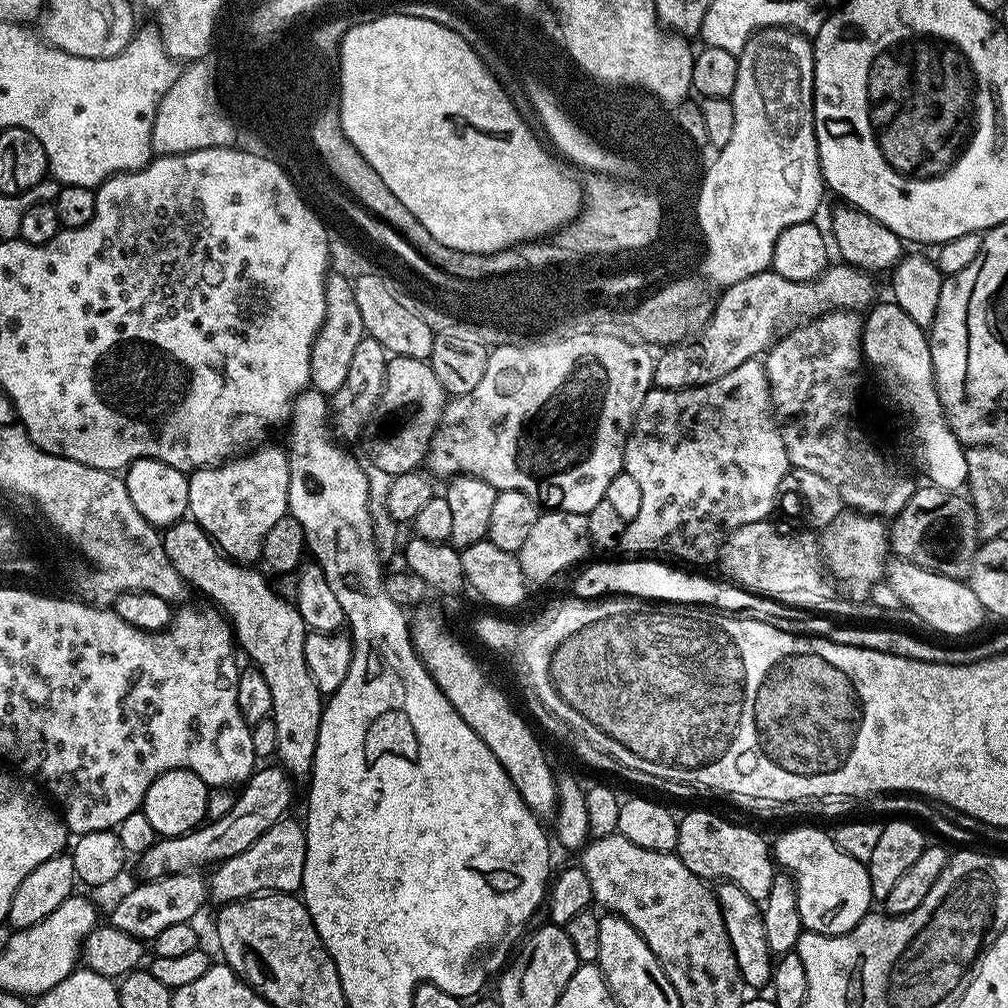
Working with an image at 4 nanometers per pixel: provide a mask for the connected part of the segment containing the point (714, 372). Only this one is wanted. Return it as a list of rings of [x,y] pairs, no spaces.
[[[836,262],[825,268],[820,276],[806,282],[794,282],[769,270],[729,284],[721,291],[724,293],[701,336],[673,343],[663,349],[661,356],[655,357],[652,383],[666,390],[697,388],[730,374],[730,370],[738,370],[742,362],[763,357],[778,334],[789,326],[824,316],[827,312],[863,313],[877,303],[876,284],[872,280],[875,280],[873,273]]]

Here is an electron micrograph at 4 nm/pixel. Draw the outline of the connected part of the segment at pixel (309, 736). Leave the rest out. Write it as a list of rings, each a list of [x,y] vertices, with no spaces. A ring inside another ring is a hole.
[[[185,518],[163,529],[164,549],[174,562],[178,574],[189,585],[194,584],[209,596],[211,603],[232,625],[235,643],[239,651],[253,660],[255,671],[266,678],[270,686],[274,730],[278,730],[275,759],[293,781],[307,781],[312,774],[312,759],[316,753],[320,716],[325,701],[322,693],[310,678],[306,666],[304,643],[308,632],[302,614],[291,599],[279,596],[272,584],[256,569],[244,562],[225,556],[208,533],[196,521]],[[241,648],[241,649],[240,649]]]

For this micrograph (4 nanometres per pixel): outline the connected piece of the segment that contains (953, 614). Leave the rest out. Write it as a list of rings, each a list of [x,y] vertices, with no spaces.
[[[904,558],[901,564],[893,563],[890,568],[890,582],[900,598],[900,603],[906,609],[909,608],[922,623],[928,628],[933,628],[936,632],[941,632],[944,636],[964,636],[967,632],[972,632],[983,620],[986,620],[986,613],[982,602],[978,600],[978,594],[974,594],[971,583],[955,580],[947,571],[935,572],[932,567],[925,566],[912,558]]]

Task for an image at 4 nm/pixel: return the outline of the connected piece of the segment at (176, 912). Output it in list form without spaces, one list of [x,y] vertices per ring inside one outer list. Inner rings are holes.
[[[199,871],[183,872],[166,878],[149,880],[137,883],[137,888],[132,888],[112,908],[110,922],[125,934],[134,934],[134,938],[150,942],[162,930],[169,926],[178,926],[195,921],[200,907],[206,901],[208,880]]]

